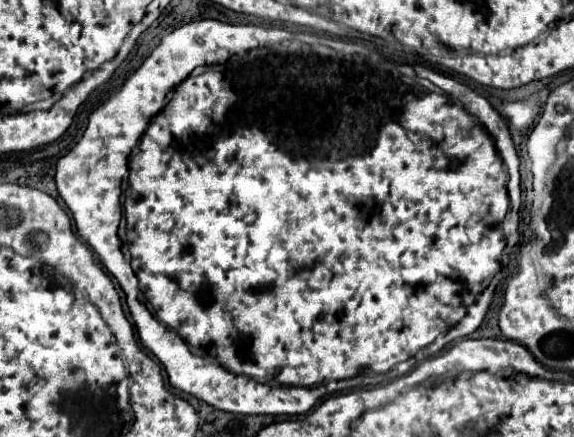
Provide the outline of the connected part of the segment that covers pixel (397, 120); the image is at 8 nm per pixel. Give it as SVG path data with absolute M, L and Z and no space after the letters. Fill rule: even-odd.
M203 19L203 20L195 20L195 21L193 21L193 22L189 22L189 23L188 23L188 24L184 24L184 25L183 25L183 26L181 26L181 27L179 27L179 28L177 28L177 30L173 30L173 32L171 32L171 34L167 34L167 35L166 35L166 36L165 36L165 38L163 38L163 40L161 40L161 44L159 44L159 46L157 46L157 48L155 48L155 50L153 50L153 52L151 52L151 56L149 56L149 58L147 58L147 60L145 60L145 62L143 62L143 66L141 66L141 68L139 68L139 70L137 70L137 72L135 72L135 74L133 74L133 76L131 76L131 78L129 78L129 80L127 80L127 82L125 82L125 84L123 84L123 88L121 88L121 90L119 90L119 92L117 92L117 94L115 94L115 96L111 96L111 98L109 98L109 100L107 100L107 102L105 102L105 104L101 104L101 106L99 106L99 108L97 108L97 110L95 110L95 112L93 112L93 114L91 114L91 116L89 116L89 124L87 124L87 128L85 128L85 132L83 132L83 138L81 138L81 140L79 140L79 142L77 142L77 144L75 144L75 146L73 146L73 148L71 148L71 150L69 150L69 154L65 154L65 156L63 156L63 158L59 158L59 160L57 160L57 176L55 176L55 182L57 182L57 188L59 188L59 194L61 194L61 198L63 198L63 200L65 200L65 204L67 204L67 208L69 208L69 210L71 210L71 212L73 212L73 220L75 220L75 226L77 226L77 234L79 234L79 236L81 236L81 238L83 238L83 240L85 240L85 242L87 242L87 244L89 244L89 246L91 246L91 248L93 248L93 250L95 250L95 254L97 254L97 256L99 256L99 260L101 260L101 262L103 262L103 266L105 266L105 268L107 268L107 270L109 270L109 274L113 274L113 276L115 276L115 278L117 278L117 280L119 280L119 284L121 284L121 288L123 288L123 286L127 286L127 288L123 288L123 292L125 292L125 300L127 300L127 304L129 304L129 312L131 312L131 318L133 318L133 322L135 322L135 326L137 326L137 334L139 334L139 338L141 338L141 342L143 342L143 346L145 346L145 348L149 348L149 350L151 350L151 352L153 352L153 354L155 354L155 356L157 356L157 358L159 358L159 362L161 362L161 364L163 364L163 366L165 366L165 370L167 370L167 376L169 376L169 384L171 384L171 386L173 386L173 388L177 388L177 390L181 390L181 392L185 392L185 394L191 394L191 396L195 396L195 398L199 398L199 400L203 400L203 402L207 402L207 404L211 404L211 406L213 406L213 408L217 408L217 410L223 410L223 412L233 412L233 414L271 414L271 416L281 416L281 414L287 414L287 416L295 416L295 414L305 414L305 412L309 412L309 410L311 410L311 408L313 408L313 406L315 406L315 402L317 402L317 400L321 400L321 398L325 398L325 394L327 394L327 396L329 396L329 394L335 394L335 392L343 392L343 390L351 390L351 384L359 384L359 380L363 380L363 376L375 376L375 382L377 382L377 376L381 376L381 374L387 374L387 372L389 372L389 370L391 370L391 368L393 368L393 366L395 366L395 364L399 364L399 362L403 362L403 360L407 360L407 358L411 358L411 356L415 356L415 352L417 352L417 350L419 350L419 348L423 348L423 350L421 350L421 352L419 352L419 354L417 354L417 356L415 356L415 358L411 358L411 360L407 360L407 362L403 362L403 364L399 364L399 372L409 372L409 370L411 370L411 368L413 368L413 366L415 366L415 364L419 364L419 362L421 362L421 360L425 360L425 358L429 358L429 356L433 356L433 354L437 354L437 352L439 352L439 350L441 350L441 348L443 348L443 346L445 346L445 344L449 344L449 342L453 342L453 340L457 340L457 338L463 338L463 336L469 336L469 334L473 334L473 332L475 332L475 330L477 330L477 328L479 328L479 326L481 326L481 322L483 322L483 320L484 320L484 319L485 319L485 314L487 314L487 310L489 310L489 306L491 306L491 300L493 300L493 295L494 295L494 293L495 293L495 291L496 291L496 288L497 288L497 287L498 287L498 285L499 285L499 284L500 284L500 283L501 283L501 279L495 279L495 280L493 280L493 281L492 281L492 282L491 282L491 278L493 278L493 276L495 276L495 274L497 274L497 272L499 272L499 270L501 270L501 256L502 256L502 265L504 265L504 266L506 266L506 265L508 265L508 262L509 262L509 256L508 256L508 255L509 255L509 254L510 254L510 253L511 253L511 251L512 251L512 249L514 249L514 247L515 247L515 244L517 244L517 243L518 243L518 241L519 241L519 232L518 232L518 228L519 228L519 208L521 208L521 204L522 204L522 201L521 201L521 176L519 176L519 156L517 156L517 150L515 150L515 146L513 146L513 140L511 140L511 132L509 132L509 126L507 126L507 120L505 120L505 118L503 118L503 116L501 116L501 114L499 114L499 112L497 112L497 110L495 110L495 108L493 108L493 106L491 106L491 104L489 104L489 106L487 106L487 100L485 100L485 98L483 98L483 96L479 96L479 94L477 94L477 92L473 92L473 90L471 90L471 88L469 88L469 86L465 86L465 84L459 84L459 82L458 82L458 81L455 81L455 80L454 80L454 79L453 79L453 78L451 78L451 77L448 77L448 76L446 76L446 75L444 75L444 74L441 74L441 73L439 73L439 72L436 72L436 71L433 71L433 70L431 70L431 69L427 69L427 68L425 68L425 67L422 67L422 66L415 66L415 67L414 67L414 70L415 70L415 72L416 72L416 75L417 75L417 76L418 76L418 77L420 77L420 78L417 78L417 76L415 76L415 72L413 72L413 68L409 68L409 66L405 66L405 64L395 64L395 62L389 62L389 60L385 60L385 58L383 58L383 56L379 56L379 54L369 54L369 52L367 52L367 50L363 50L363 48L362 48L362 40L363 40L363 39L360 39L360 38L358 38L358 37L350 37L350 38L343 38L343 37L338 37L338 36L333 36L333 35L330 35L330 34L327 34L327 33L319 33L319 31L318 31L318 30L315 30L315 29L314 29L314 28L311 28L311 27L309 27L309 26L301 26L301 25L297 25L297 24L293 24L293 23L291 23L291 22L281 22L281 21L279 21L279 20L278 20L278 21L271 21L271 20L269 20L269 26L265 26L265 28L264 28L264 27L263 27L263 26L262 26L262 25L253 25L253 24L239 24L239 26L233 26L233 24L223 24L223 22L221 22L221 21L219 21L219 20L206 20L206 19ZM265 44L270 44L270 48L269 48L269 46L267 46L267 48L263 48L263 50L261 50L261 52L263 52L263 54L259 54L259 62L253 62L253 64L257 64L257 66L251 66L251 62L249 62L249 64L247 64L247 62L245 62L245 64L241 64L241 66L239 66L239 64L237 64L237 66L229 66L229 68L221 68L221 70L214 70L214 68L212 68L212 69L213 69L213 70L210 70L210 67L209 67L209 66L207 66L207 64L223 64L223 62L225 62L225 60L227 60L227 58L231 58L231 56L233 56L233 54L237 54L237 52L241 52L241 50L249 50L249 48L257 48L257 46L265 46ZM421 78L424 78L424 79L427 79L427 80L429 80L429 81L430 81L430 82L431 82L431 83L433 83L433 84L434 84L434 85L435 85L435 86L439 86L439 88L441 88L441 90L443 90L443 92L451 92L451 96L455 96L455 98L457 98L457 100L459 100L459 102L461 102L461 104L463 104L463 106L465 106L465 108L467 108L467 112L465 112L465 110L463 110L463 108L461 108L461 106L459 106L459 102L457 102L457 100L453 100L453 98L449 98L449 96L447 96L447 94L443 94L443 92L433 92L433 90L437 90L437 88L435 88L435 86L433 86L433 84L429 84L429 82L427 82L427 80L421 80ZM169 90L173 90L173 98L171 98L171 100L169 100L169 102L167 102L167 106L165 106L165 98L167 98L167 92L169 92ZM137 142L139 142L139 152L137 152L137 154L135 154L135 156L131 156L131 160L129 160L129 170L127 170L127 156L129 156L129 152L131 152L131 148L133 148L133 146L135 146L135 144L137 144ZM123 180L127 180L127 184L129 184L129 186L127 186L127 192L125 192L125 232L127 232L127 242L129 242L129 254L131 254L131 266L130 266L130 263L129 263L129 262L127 262L127 260L125 260L125 258L123 258L123 252L121 252L121 240L119 240L119 236L117 236L117 228L119 228L119 222L121 222L121 220L122 220L122 218L123 218L123 202L122 202L122 200L121 200L121 194L123 194L123 188L121 188L121 186L123 186ZM473 288L475 288L475 292L477 292L477 294L479 294L479 292L483 292L483 293L482 293L482 294L481 294L481 296L479 296L479 298L477 298L477 302L475 302L475 304L471 304L471 306L469 306L469 308L467 308L467 306L465 306L465 302L463 302L463 296L465 296L465 294L469 294L469 292L473 292ZM139 290L141 290L141 292L143 292L143 294L145 294L145 298L147 298L147 302L149 302L149 304L151 304L151 308L153 308L153 312L155 312L155 316L157 316L157 318L159 318L159 320L161 320L161 322L163 322L163 324L159 324L159 320L155 320L155 316L153 316L153 314L151 314L151 312L149 312L149 310L147 310L147 308L145 308L145 304L143 304L143 300L141 300L141 296L139 296ZM165 324L167 324L167 326L169 326L169 328L173 328L173 330L175 330L175 332L177 332L177 334L179 334L179 336L181 336L181 338L183 338L183 340L185 340L185 342L187 342L187 344L189 344L189 346L195 346L195 348L201 348L201 350L205 350L205 352L207 352L207 354L209 354L209 356L211 356L211 358L213 358L213 360L217 360L217 362L219 362L219 364L221 364L221 366L223 366L223 368L219 368L219 364L213 364L213 362L209 362L209 360L205 360L205 358L201 358L201 356L195 356L195 354L191 354L191 350L189 350L189 346L187 346L187 344L183 344L183 340L179 340L179 336L177 336L177 334L175 334L175 332L169 332L169 328L167 328L167 326L165 326Z

